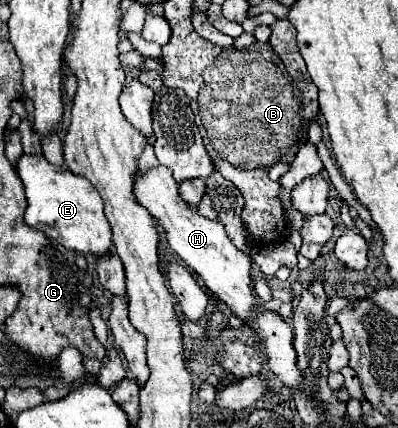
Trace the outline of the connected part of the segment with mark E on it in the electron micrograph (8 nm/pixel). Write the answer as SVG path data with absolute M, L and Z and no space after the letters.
M23 154L17 164L17 174L25 186L27 194L27 212L25 222L41 230L47 238L59 242L65 248L71 248L81 254L107 256L113 250L113 234L109 222L103 214L103 200L95 192L89 180L73 176L69 168L49 164L43 156Z

